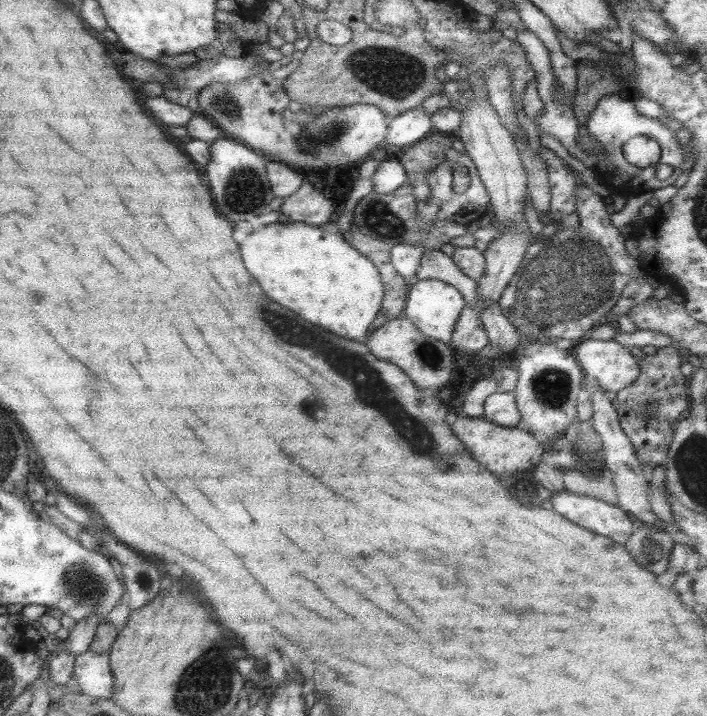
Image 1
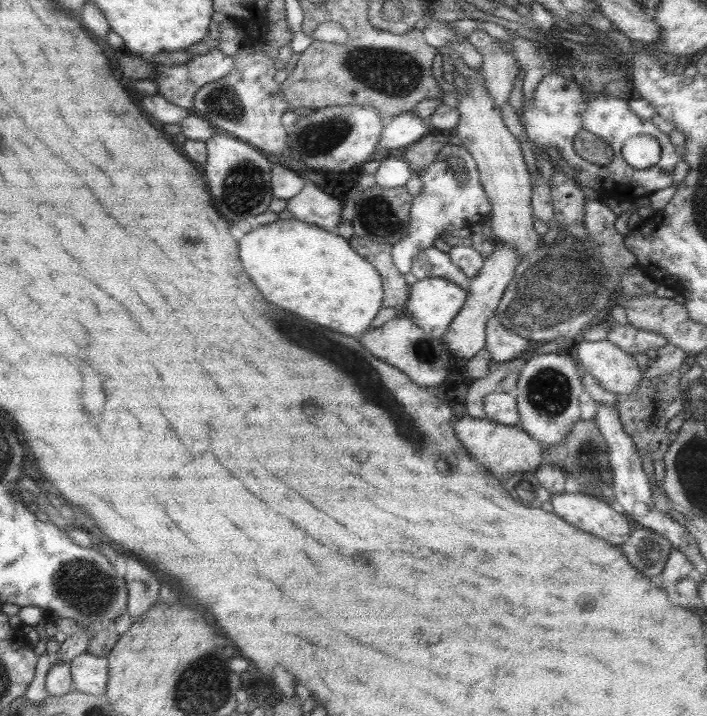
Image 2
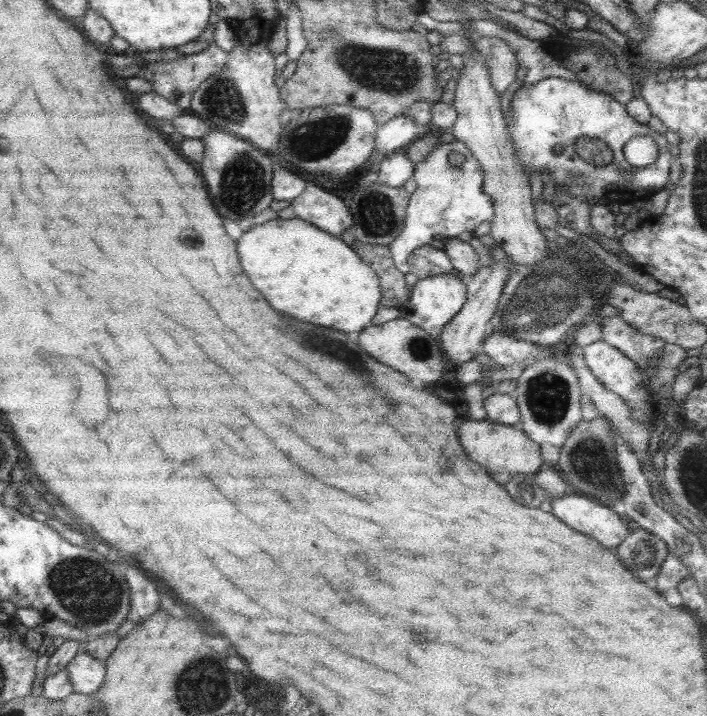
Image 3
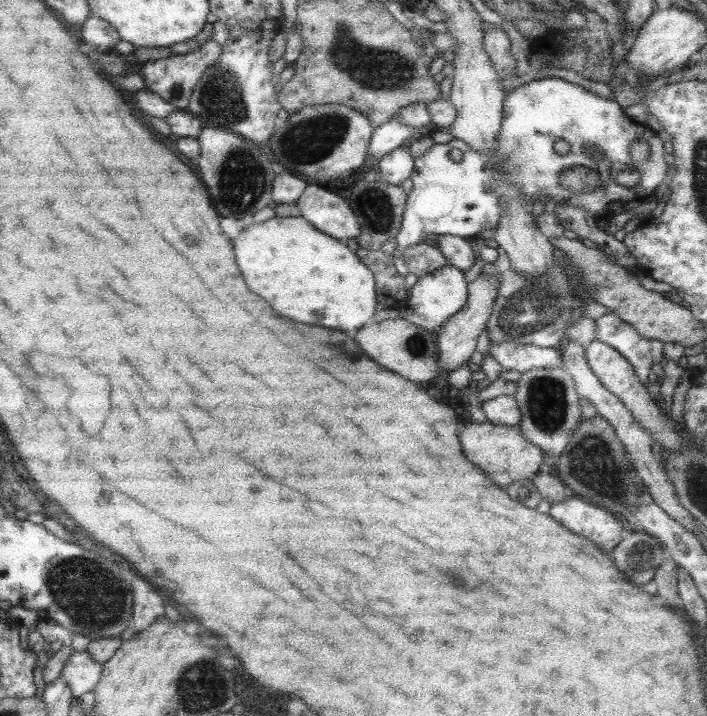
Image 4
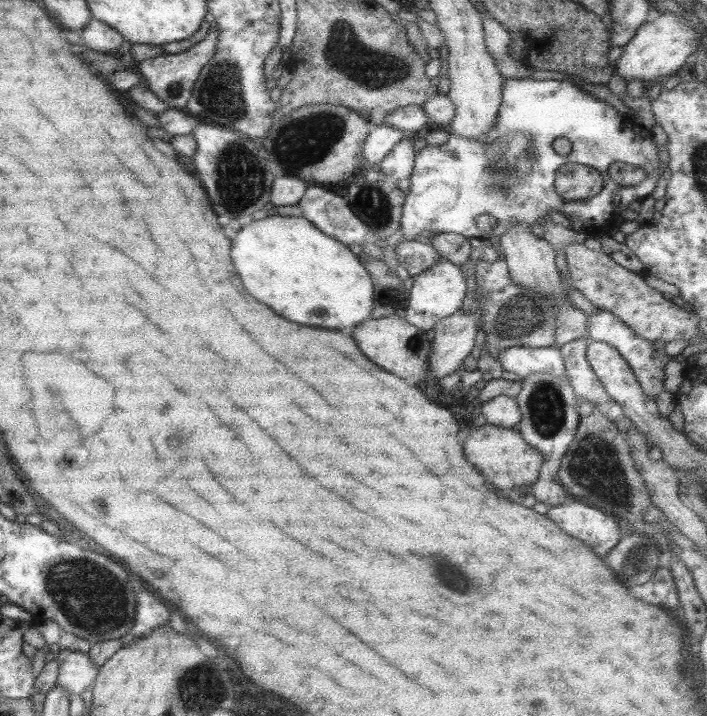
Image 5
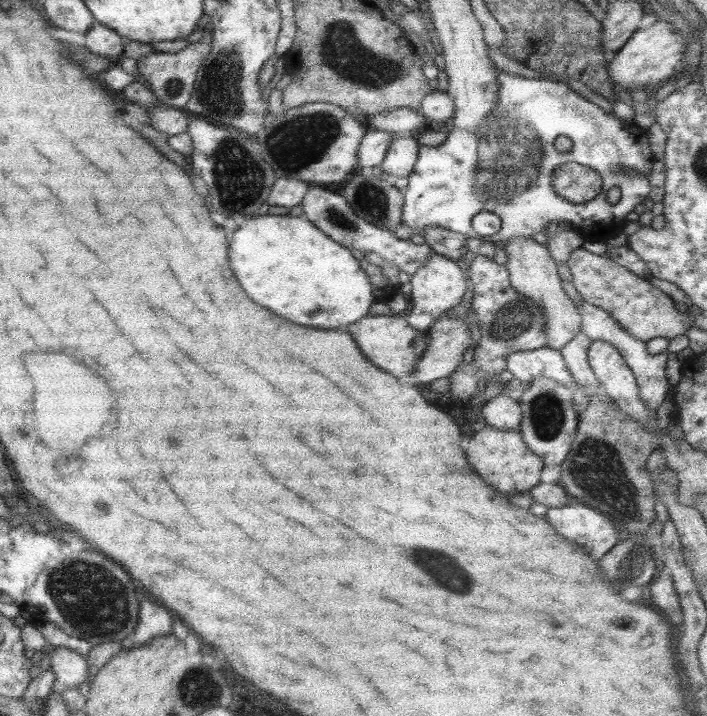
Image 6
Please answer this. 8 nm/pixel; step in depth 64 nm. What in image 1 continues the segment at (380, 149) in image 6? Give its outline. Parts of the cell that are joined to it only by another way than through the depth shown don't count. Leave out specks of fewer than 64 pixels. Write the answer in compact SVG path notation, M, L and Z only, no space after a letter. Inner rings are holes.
M421 105L406 110L387 123L383 144L387 146L410 146L431 134L431 121Z

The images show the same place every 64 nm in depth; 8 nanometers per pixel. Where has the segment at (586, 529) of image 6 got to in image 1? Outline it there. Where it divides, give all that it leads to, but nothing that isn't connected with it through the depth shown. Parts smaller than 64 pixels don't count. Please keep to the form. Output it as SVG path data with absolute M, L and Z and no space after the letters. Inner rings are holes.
M561 490L552 493L550 502L553 512L617 544L623 545L635 528L623 509L594 497Z

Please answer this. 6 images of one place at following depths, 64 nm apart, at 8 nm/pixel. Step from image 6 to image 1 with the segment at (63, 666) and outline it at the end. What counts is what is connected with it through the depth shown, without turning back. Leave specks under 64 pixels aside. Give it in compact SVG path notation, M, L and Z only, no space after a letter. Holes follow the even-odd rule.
M89 648L78 654L72 666L78 693L95 699L111 699L114 681L110 671L107 653Z

